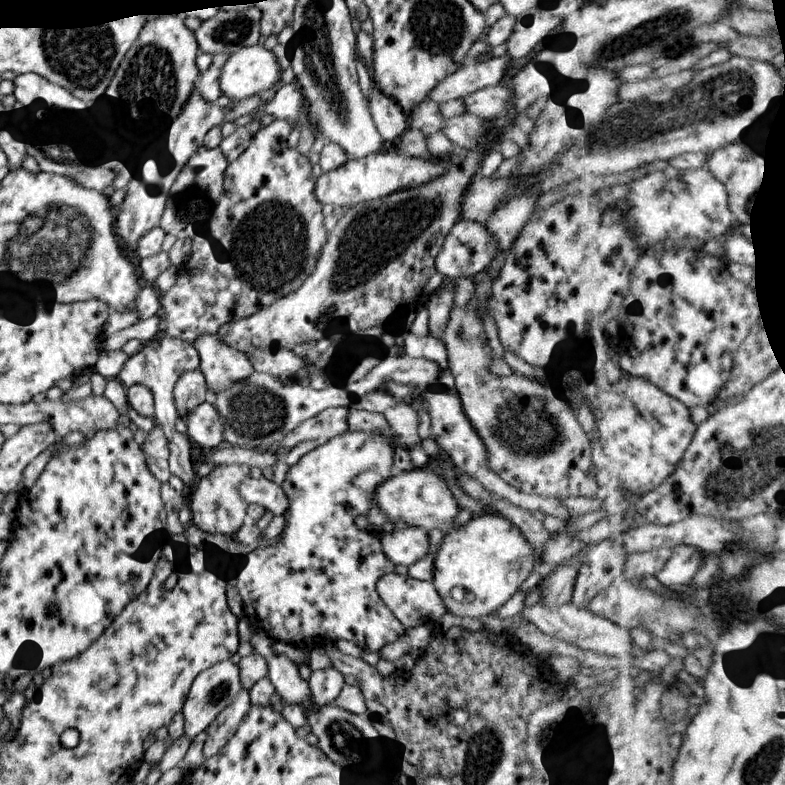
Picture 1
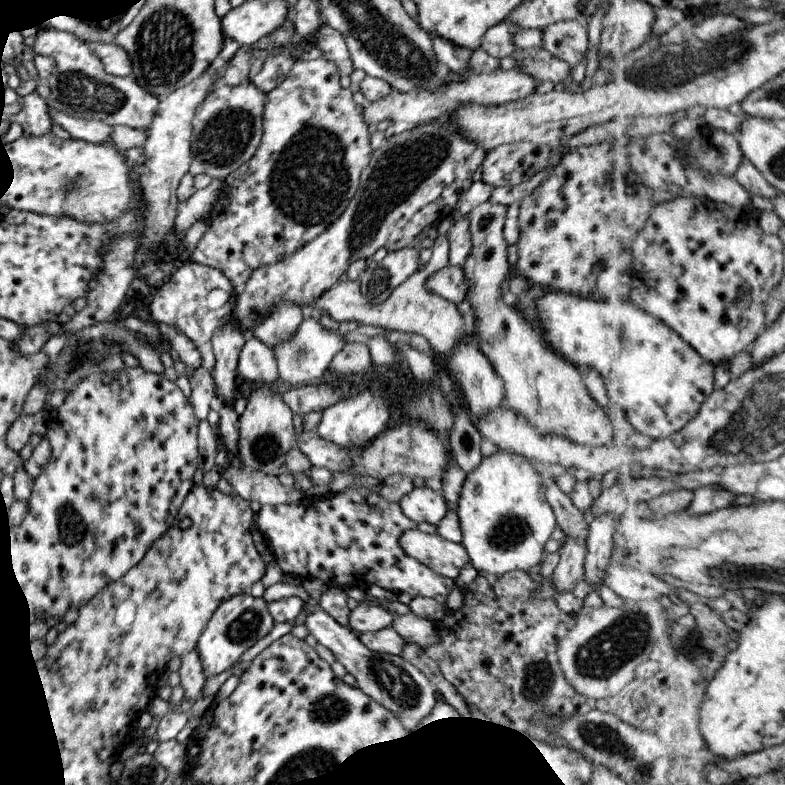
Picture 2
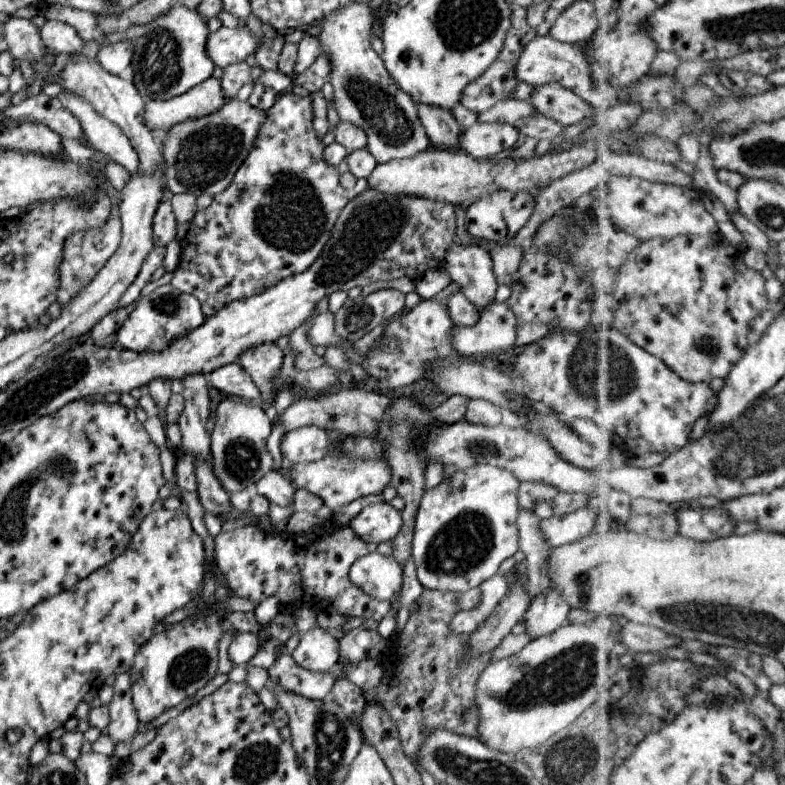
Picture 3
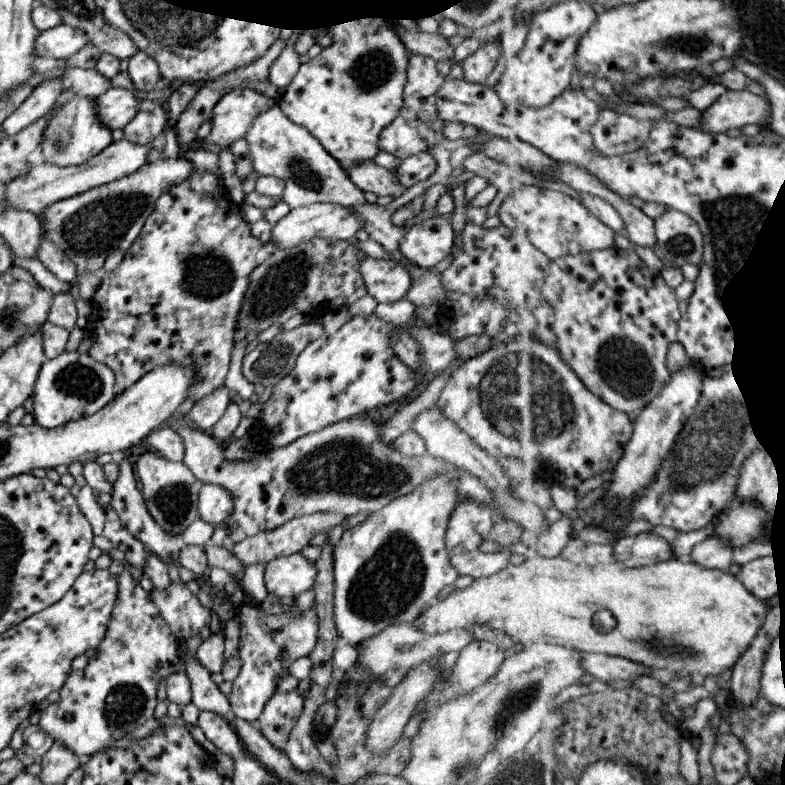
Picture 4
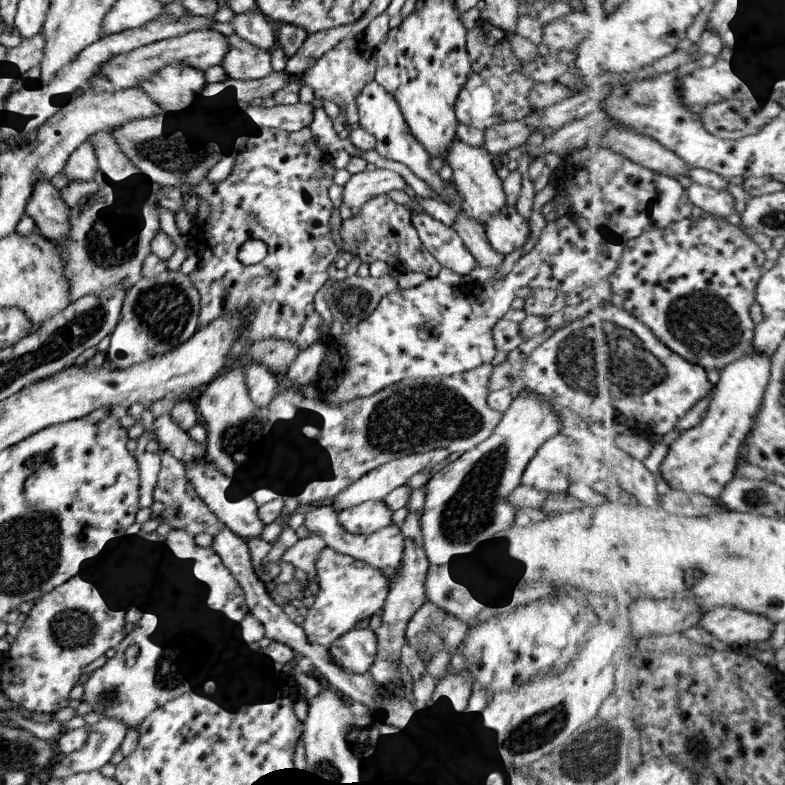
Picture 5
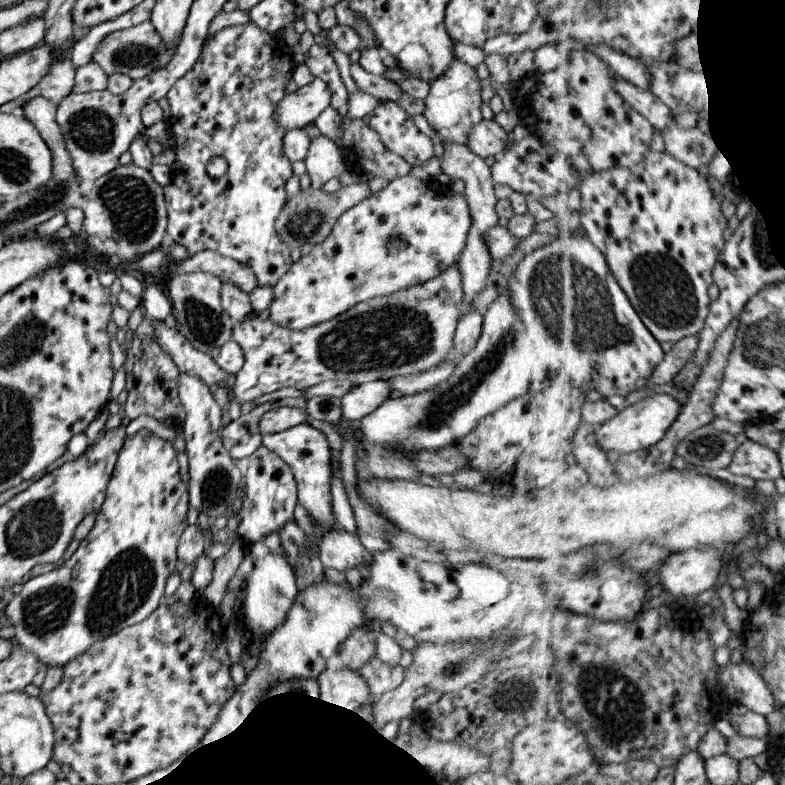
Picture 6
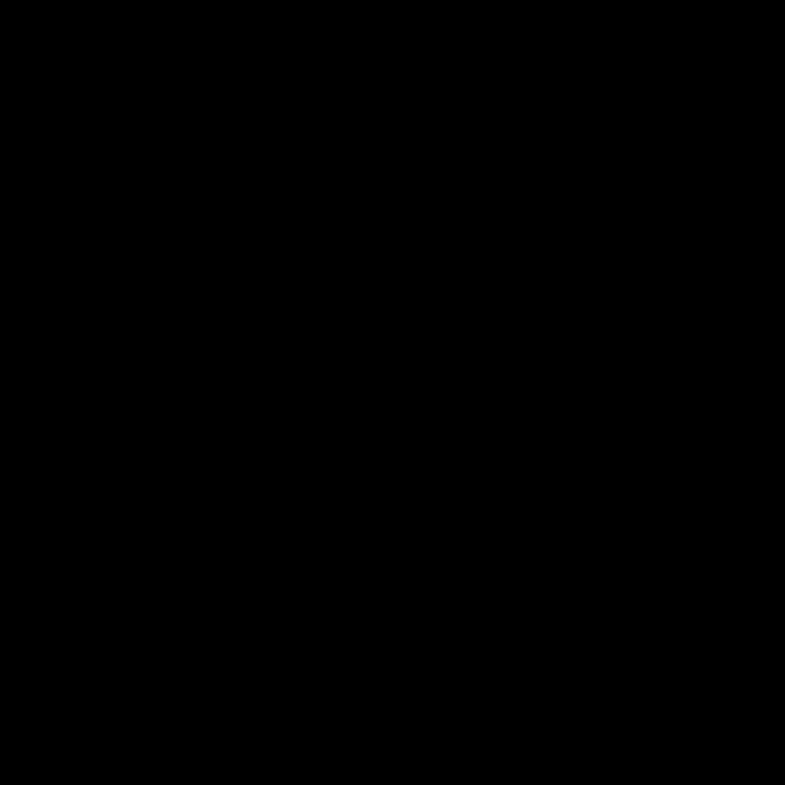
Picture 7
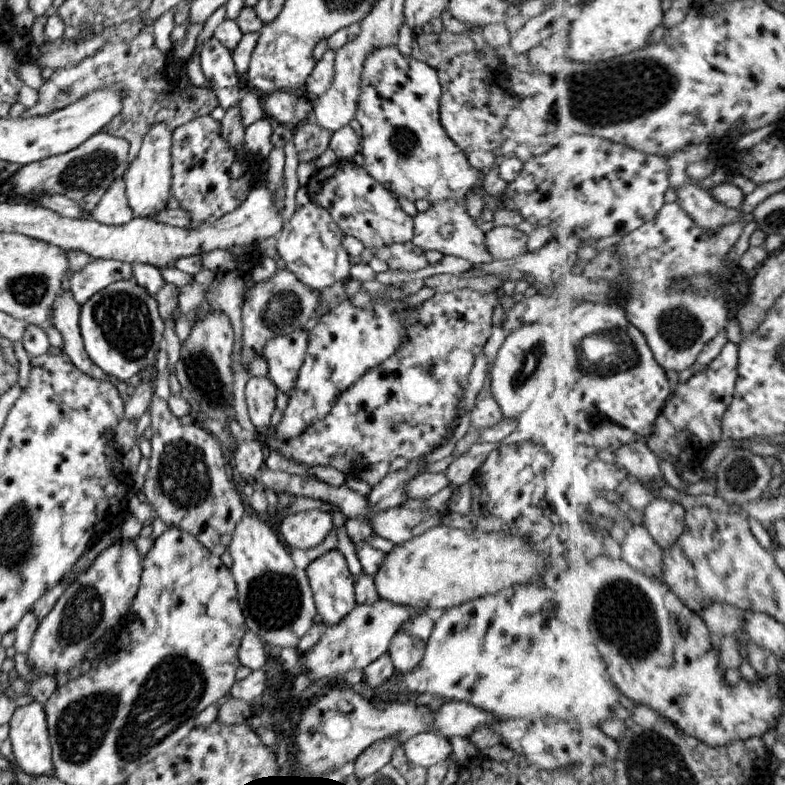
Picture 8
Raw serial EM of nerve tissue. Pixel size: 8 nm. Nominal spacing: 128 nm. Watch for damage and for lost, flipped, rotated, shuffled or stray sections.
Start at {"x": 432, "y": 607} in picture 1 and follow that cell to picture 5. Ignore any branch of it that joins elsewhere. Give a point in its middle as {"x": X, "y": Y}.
{"x": 353, "y": 591}

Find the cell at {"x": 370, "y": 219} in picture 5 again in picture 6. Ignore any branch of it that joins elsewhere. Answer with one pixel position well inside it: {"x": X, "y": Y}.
{"x": 367, "y": 148}

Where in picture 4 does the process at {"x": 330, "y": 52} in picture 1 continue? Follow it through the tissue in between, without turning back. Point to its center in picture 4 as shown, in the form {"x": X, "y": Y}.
{"x": 281, "y": 148}

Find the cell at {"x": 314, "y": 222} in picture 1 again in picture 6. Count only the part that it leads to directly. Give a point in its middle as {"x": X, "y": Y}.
{"x": 228, "y": 102}

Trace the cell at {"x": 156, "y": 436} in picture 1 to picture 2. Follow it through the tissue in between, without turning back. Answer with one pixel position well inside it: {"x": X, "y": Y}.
{"x": 203, "y": 395}

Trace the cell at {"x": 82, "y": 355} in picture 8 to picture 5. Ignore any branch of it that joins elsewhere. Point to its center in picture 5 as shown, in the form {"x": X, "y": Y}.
{"x": 49, "y": 215}

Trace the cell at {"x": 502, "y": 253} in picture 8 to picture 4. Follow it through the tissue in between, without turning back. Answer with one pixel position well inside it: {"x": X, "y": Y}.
{"x": 426, "y": 245}

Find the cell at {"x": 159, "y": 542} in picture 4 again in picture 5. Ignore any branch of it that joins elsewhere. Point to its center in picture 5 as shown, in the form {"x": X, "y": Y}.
{"x": 236, "y": 508}

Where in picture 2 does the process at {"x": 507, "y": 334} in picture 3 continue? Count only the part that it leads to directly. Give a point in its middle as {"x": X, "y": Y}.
{"x": 452, "y": 284}

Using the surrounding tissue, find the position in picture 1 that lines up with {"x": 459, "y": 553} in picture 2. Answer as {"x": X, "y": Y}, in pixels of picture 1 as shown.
{"x": 425, "y": 600}

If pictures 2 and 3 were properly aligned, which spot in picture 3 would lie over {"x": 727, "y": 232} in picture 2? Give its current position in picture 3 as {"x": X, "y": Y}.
{"x": 708, "y": 270}

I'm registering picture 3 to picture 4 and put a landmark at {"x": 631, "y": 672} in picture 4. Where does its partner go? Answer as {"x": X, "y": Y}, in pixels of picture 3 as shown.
{"x": 702, "y": 649}

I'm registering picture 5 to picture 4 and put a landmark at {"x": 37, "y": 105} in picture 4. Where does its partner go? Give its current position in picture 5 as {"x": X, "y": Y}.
{"x": 112, "y": 23}

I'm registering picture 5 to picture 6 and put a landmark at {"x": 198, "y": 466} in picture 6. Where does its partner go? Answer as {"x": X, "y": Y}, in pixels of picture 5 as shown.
{"x": 258, "y": 574}

